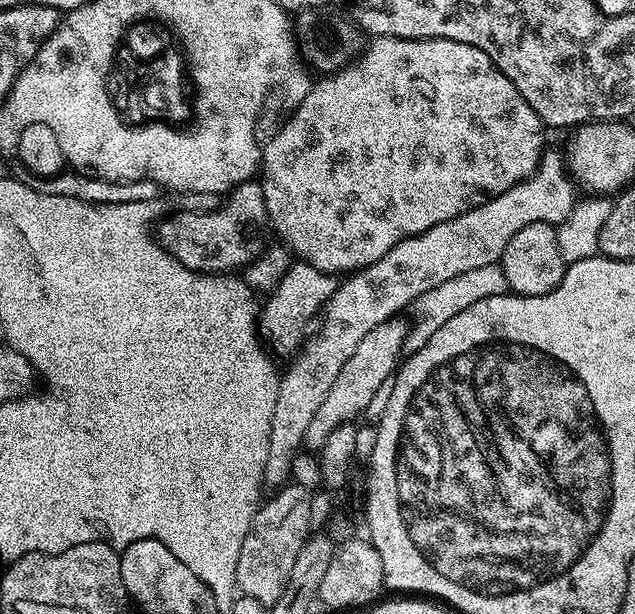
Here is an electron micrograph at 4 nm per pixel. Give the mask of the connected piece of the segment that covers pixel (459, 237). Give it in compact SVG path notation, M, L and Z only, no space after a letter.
M552 149L545 150L540 157L540 165L536 172L524 182L506 189L498 197L488 200L480 207L470 209L450 221L442 221L430 229L426 229L421 235L415 235L409 239L403 239L390 253L383 255L378 261L374 261L368 267L358 272L349 274L344 284L342 282L335 288L328 302L324 304L322 318L319 320L320 328L313 330L303 342L303 346L296 351L293 363L289 365L288 372L284 371L279 376L280 388L275 402L274 417L270 421L270 453L266 457L266 469L264 470L265 484L272 489L279 489L293 478L292 463L298 452L304 447L306 429L310 429L310 420L322 401L326 401L326 393L330 393L330 385L334 385L338 373L342 373L342 365L350 361L350 353L358 349L358 341L374 329L374 325L382 325L382 321L399 316L400 310L411 308L412 304L422 293L430 293L434 285L442 285L442 281L450 281L450 277L458 277L458 273L470 273L470 269L478 269L481 265L500 263L504 257L506 245L510 245L510 237L518 233L518 229L526 229L526 225L535 223L551 223L559 225L572 213L572 208L578 202L578 195L572 192L573 180L566 170L565 160Z

